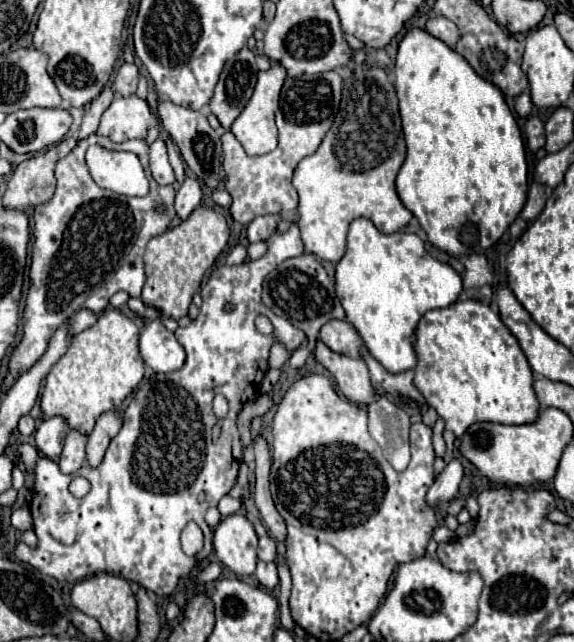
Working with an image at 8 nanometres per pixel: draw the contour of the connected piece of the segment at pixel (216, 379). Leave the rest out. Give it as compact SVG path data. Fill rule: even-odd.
M291 224L285 234L273 234L267 240L267 246L269 250L263 258L239 266L219 266L209 276L209 282L201 290L203 304L199 308L199 316L193 320L193 324L189 324L189 328L175 330L177 342L187 352L183 368L167 374L155 374L135 390L133 400L123 414L123 428L111 440L105 458L97 468L85 464L77 474L67 476L59 470L57 462L41 456L35 468L35 486L31 498L37 548L18 542L14 554L19 560L31 564L47 576L57 578L59 582L77 582L95 572L113 572L121 574L127 580L143 584L157 596L169 596L175 592L179 580L191 574L197 560L205 560L211 554L213 532L205 522L205 512L207 508L217 506L217 502L233 488L243 456L243 446L237 432L237 414L249 400L249 396L259 390L259 384L267 372L269 346L279 341L287 350L293 351L305 340L305 334L301 330L297 330L289 320L275 316L261 300L261 284L265 276L285 258L293 258L305 252L303 240L299 236L299 226ZM227 304L231 304L233 308L225 310ZM259 314L271 320L275 330L270 336L257 332L255 318ZM215 388L217 392L223 392L229 400L229 414L225 420L217 420L211 410ZM215 424L221 424L221 438L217 438L217 442L213 442L211 436ZM75 476L85 476L91 482L91 492L85 498L75 498L67 488L71 478ZM199 492L207 494L203 502L197 500ZM191 520L203 530L205 536L205 548L197 556L187 556L181 550L179 542L181 530Z

